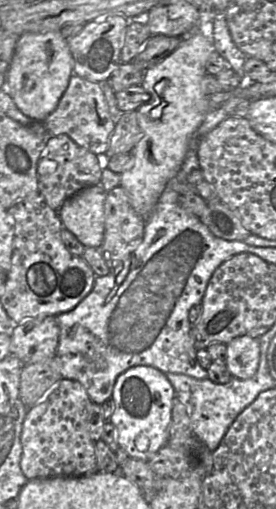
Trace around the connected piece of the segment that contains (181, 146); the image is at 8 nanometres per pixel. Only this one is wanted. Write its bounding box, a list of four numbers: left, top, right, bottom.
[120,29,215,219]

